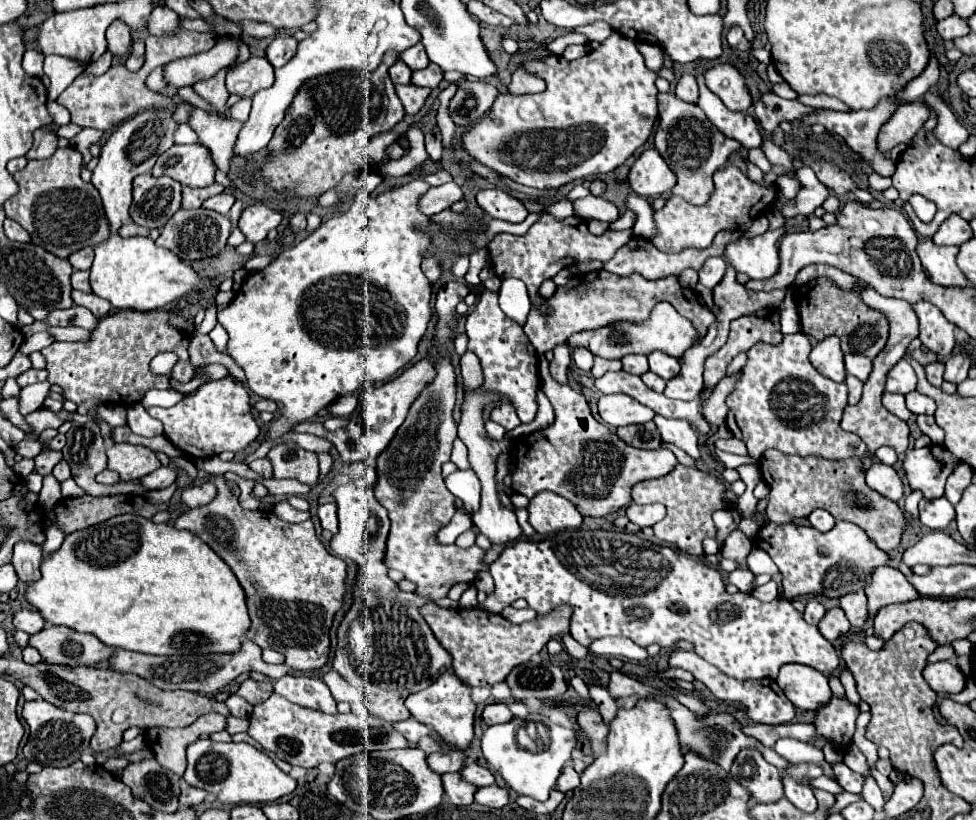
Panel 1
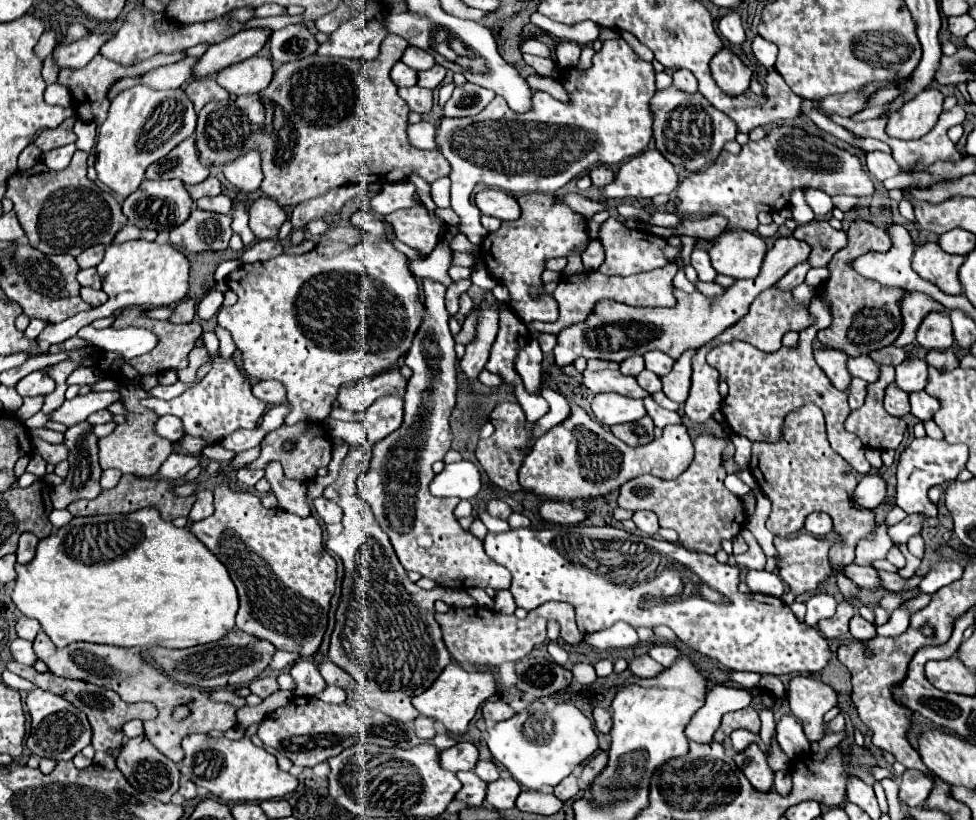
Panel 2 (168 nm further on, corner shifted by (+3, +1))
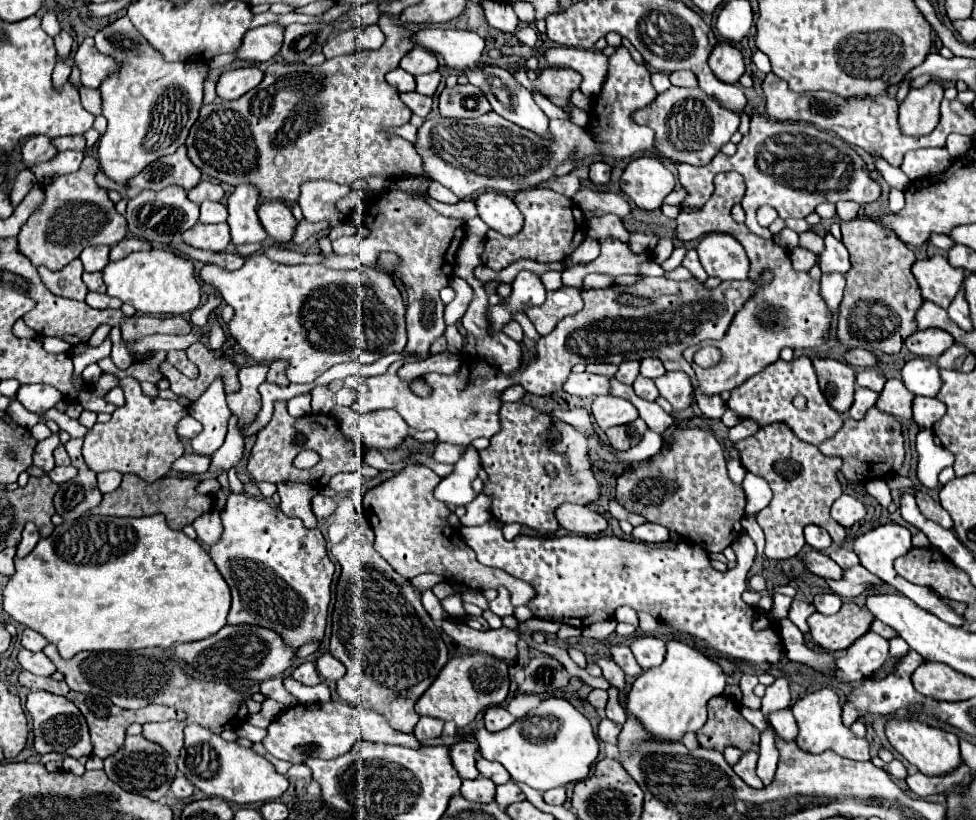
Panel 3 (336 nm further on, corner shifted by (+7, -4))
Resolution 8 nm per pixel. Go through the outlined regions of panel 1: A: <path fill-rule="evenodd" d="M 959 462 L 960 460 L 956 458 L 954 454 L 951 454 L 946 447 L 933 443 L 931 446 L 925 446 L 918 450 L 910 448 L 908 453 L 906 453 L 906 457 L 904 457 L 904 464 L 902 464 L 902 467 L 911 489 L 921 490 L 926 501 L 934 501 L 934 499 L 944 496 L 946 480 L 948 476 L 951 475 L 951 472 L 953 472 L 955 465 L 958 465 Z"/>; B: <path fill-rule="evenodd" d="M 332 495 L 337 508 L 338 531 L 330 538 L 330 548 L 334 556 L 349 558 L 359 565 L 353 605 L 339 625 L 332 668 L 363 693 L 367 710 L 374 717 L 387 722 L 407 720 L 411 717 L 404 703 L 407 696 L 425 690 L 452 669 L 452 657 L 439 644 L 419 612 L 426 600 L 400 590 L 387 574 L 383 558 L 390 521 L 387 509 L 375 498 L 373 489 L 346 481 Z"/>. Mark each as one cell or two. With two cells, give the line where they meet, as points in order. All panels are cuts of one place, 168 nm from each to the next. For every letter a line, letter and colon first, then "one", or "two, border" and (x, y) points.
A: one
B: one

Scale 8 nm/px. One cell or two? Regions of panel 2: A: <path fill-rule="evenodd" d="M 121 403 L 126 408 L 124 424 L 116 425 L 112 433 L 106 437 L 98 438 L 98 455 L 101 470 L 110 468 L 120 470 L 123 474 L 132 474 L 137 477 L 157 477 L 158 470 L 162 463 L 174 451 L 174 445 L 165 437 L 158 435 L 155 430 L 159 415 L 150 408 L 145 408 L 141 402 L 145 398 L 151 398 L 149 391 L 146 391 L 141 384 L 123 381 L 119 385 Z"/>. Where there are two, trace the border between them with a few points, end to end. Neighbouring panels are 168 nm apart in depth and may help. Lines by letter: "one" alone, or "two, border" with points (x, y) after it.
A: one

